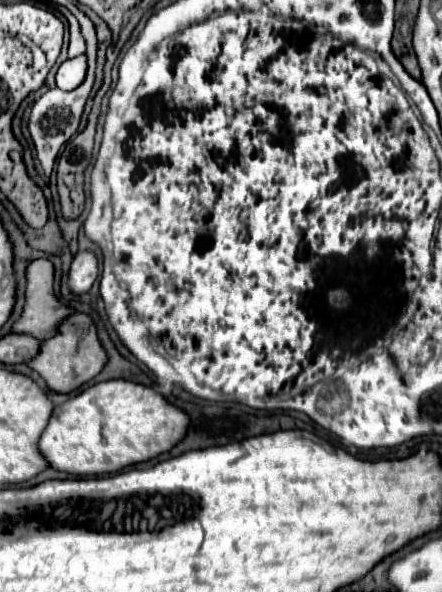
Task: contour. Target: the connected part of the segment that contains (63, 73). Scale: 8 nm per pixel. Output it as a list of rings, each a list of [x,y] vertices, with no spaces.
[[[82,54],[78,58],[62,62],[56,74],[56,86],[60,90],[74,90],[78,84],[82,84],[84,76],[86,76],[86,56]]]

